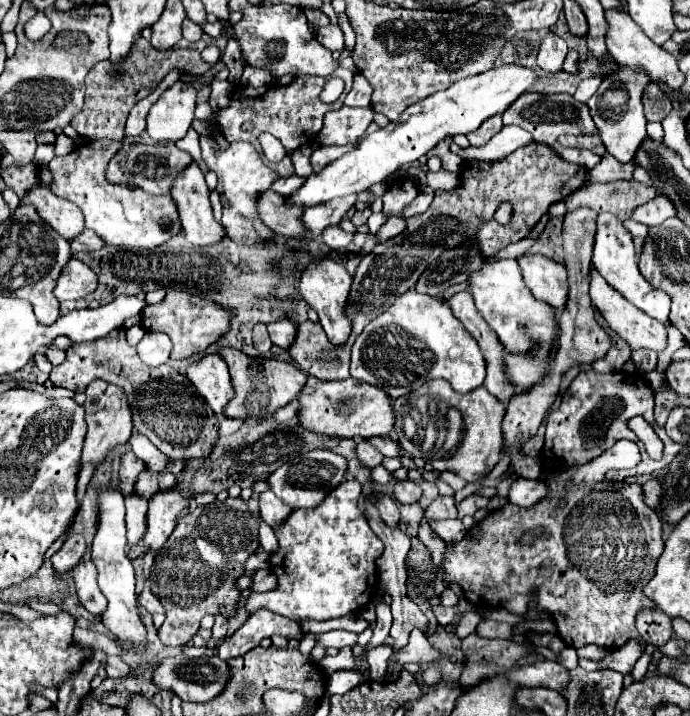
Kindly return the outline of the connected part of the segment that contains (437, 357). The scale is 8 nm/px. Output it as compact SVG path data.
M416 290L400 294L384 314L362 330L352 346L352 378L384 390L394 400L434 378L444 378L458 394L466 394L482 386L484 370L486 362L476 340L452 314L450 306Z

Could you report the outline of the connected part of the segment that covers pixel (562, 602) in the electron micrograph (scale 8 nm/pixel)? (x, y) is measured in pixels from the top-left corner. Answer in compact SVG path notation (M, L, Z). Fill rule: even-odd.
M618 440L608 452L594 458L592 464L568 468L566 472L542 472L538 480L548 484L548 496L544 500L530 508L518 508L508 502L470 528L462 540L446 544L442 558L444 584L458 584L464 596L478 608L504 606L518 616L528 614L528 604L536 596L536 610L546 610L554 616L558 636L572 648L598 644L616 650L630 640L642 642L634 628L634 618L640 608L652 608L652 602L642 594L642 588L654 576L656 562L664 548L662 520L656 510L646 506L640 484L610 482L604 472L604 468L634 468L638 462L638 446L628 440ZM538 524L546 528L544 536L532 546L520 544L520 536Z

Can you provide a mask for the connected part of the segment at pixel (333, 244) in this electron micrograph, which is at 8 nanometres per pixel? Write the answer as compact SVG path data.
M328 226L328 228L324 228L322 238L324 238L324 242L330 248L346 248L352 242L352 234L344 232L340 226Z

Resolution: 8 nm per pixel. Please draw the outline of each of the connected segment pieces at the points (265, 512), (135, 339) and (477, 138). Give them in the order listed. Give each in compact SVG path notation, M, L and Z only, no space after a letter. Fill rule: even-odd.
M262 492L258 498L260 504L260 514L264 518L264 522L272 524L272 528L276 524L280 524L280 520L284 520L284 516L288 516L288 512L292 512L292 508L288 508L284 502L280 502L276 496L272 496L272 492Z
M134 324L134 326L126 328L126 340L128 340L128 344L132 344L132 346L136 346L144 334L146 334L146 330L142 328L142 324Z
M496 114L496 116L490 116L488 120L484 120L478 130L466 134L466 138L468 138L470 146L482 146L482 144L486 144L500 128L502 128L502 116Z

